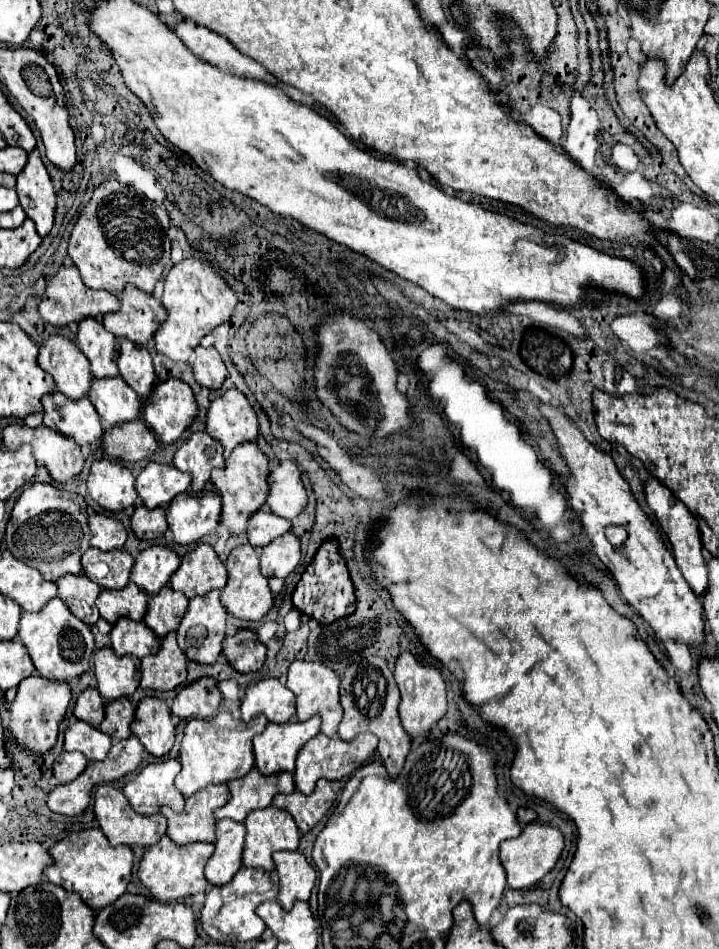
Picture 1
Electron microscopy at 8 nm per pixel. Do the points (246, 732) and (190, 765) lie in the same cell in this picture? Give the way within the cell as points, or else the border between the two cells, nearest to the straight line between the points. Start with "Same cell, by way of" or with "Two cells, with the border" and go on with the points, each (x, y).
Same cell, by way of (222, 760)

